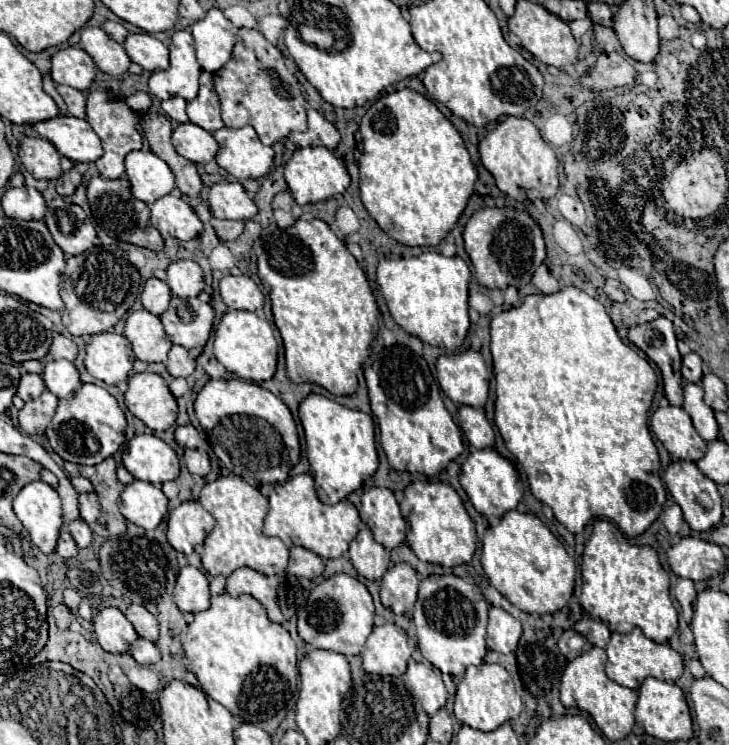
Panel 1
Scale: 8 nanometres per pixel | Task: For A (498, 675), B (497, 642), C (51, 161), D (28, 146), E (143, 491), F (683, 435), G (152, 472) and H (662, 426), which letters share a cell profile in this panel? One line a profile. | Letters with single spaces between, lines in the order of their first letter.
A
B
C D
E
F H
G

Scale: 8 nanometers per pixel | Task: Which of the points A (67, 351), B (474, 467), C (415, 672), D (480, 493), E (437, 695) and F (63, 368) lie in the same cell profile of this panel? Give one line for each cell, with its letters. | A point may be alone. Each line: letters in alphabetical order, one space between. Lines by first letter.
A
B D
C E
F

